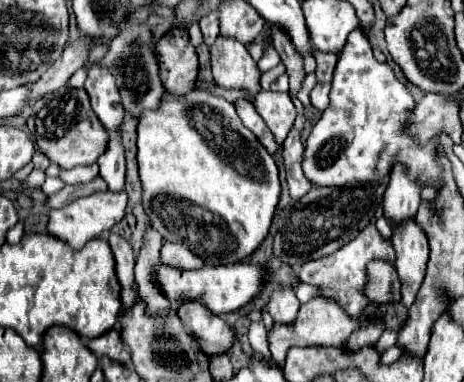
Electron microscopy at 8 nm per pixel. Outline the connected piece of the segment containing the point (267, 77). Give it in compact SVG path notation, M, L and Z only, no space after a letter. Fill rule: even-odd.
M278 64L276 68L272 68L272 70L268 70L268 72L264 72L262 74L262 80L260 80L260 84L262 84L262 90L270 90L270 84L280 76L280 74L284 74L284 66L282 64Z

